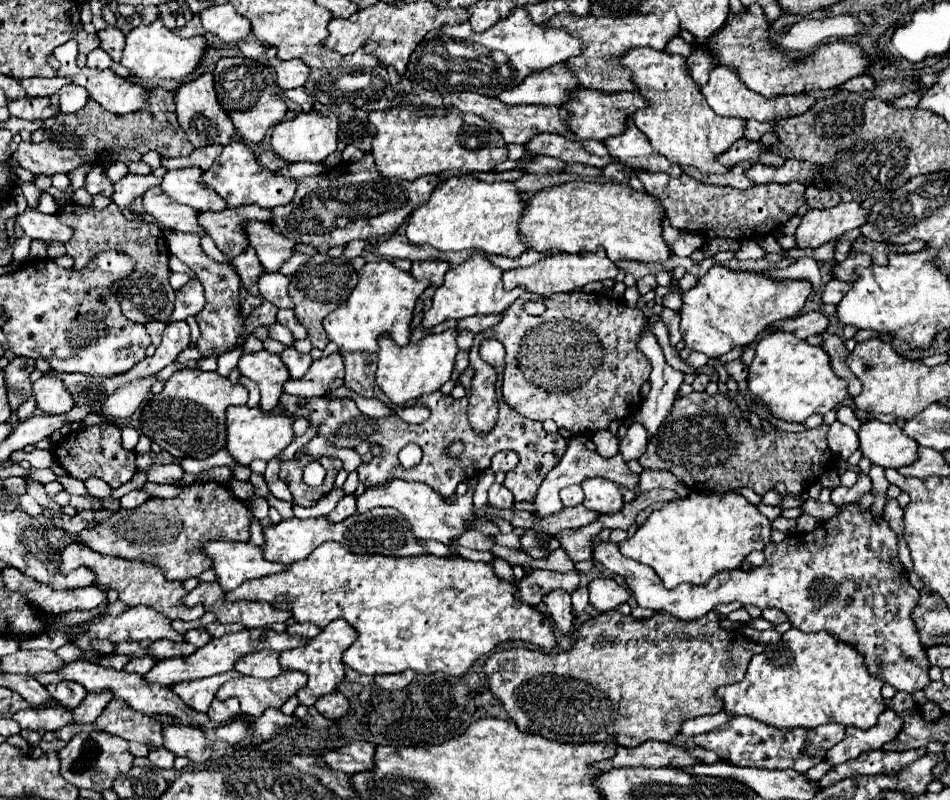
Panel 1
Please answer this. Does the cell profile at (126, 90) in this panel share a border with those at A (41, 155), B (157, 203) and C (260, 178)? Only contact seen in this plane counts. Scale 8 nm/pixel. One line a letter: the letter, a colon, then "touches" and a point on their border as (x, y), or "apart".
A: touches (125, 113)
B: apart
C: apart

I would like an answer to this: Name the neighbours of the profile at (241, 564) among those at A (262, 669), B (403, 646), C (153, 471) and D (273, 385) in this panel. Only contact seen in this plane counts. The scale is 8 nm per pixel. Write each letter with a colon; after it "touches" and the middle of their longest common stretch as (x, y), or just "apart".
A: apart
B: touches (257, 578)
C: apart
D: apart

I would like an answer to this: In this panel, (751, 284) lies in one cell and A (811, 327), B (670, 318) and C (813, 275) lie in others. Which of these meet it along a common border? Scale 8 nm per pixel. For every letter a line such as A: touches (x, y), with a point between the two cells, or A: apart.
A: touches (786, 319)
B: touches (680, 326)
C: touches (789, 279)

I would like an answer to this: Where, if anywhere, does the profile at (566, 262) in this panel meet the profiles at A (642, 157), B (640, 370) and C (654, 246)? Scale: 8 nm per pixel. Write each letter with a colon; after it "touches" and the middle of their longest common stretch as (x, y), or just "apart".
A: apart
B: touches (548, 295)
C: touches (585, 251)

